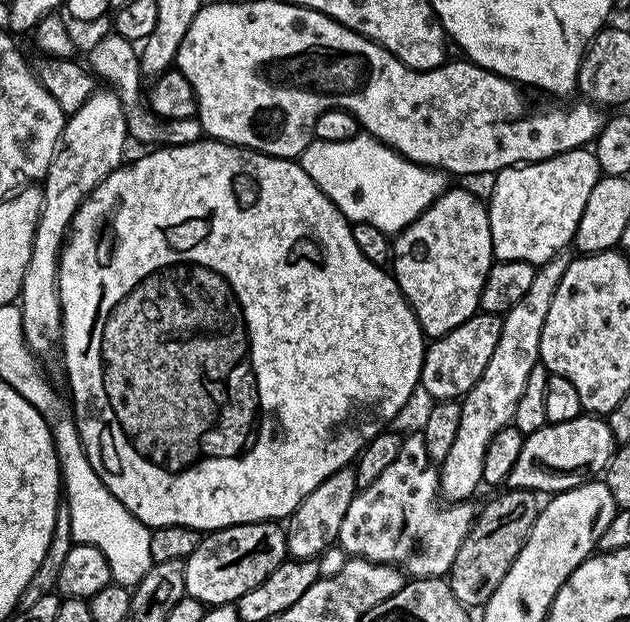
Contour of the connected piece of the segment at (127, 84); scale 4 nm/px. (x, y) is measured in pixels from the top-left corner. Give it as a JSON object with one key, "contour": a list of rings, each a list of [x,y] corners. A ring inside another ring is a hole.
{"contour":[[[116,34],[103,38],[94,49],[87,54],[87,64],[98,77],[106,80],[108,87],[117,93],[123,106],[123,118],[127,122],[129,140],[138,140],[145,146],[187,146],[202,139],[201,122],[196,118],[183,118],[182,120],[162,120],[156,116],[143,99],[143,77],[141,75],[141,58],[134,41]]]}

